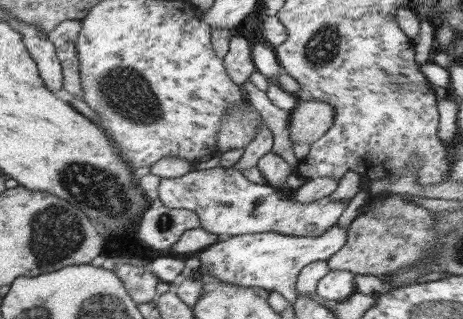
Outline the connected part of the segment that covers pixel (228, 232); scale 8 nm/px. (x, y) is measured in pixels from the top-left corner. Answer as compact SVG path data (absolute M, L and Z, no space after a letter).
M233 166L208 170L194 168L176 178L161 178L157 191L157 203L168 208L195 212L202 230L221 238L266 231L316 237L336 223L349 202L348 199L336 201L330 197L322 197L308 203L300 203L290 197L289 191L282 192L266 183L250 182Z

